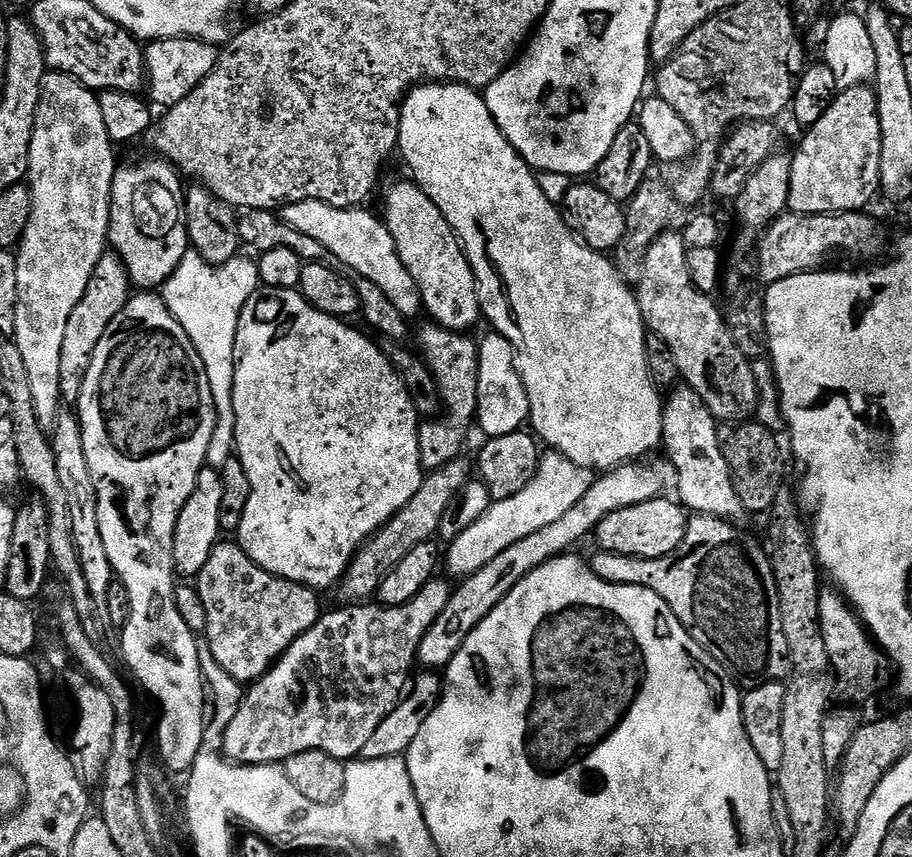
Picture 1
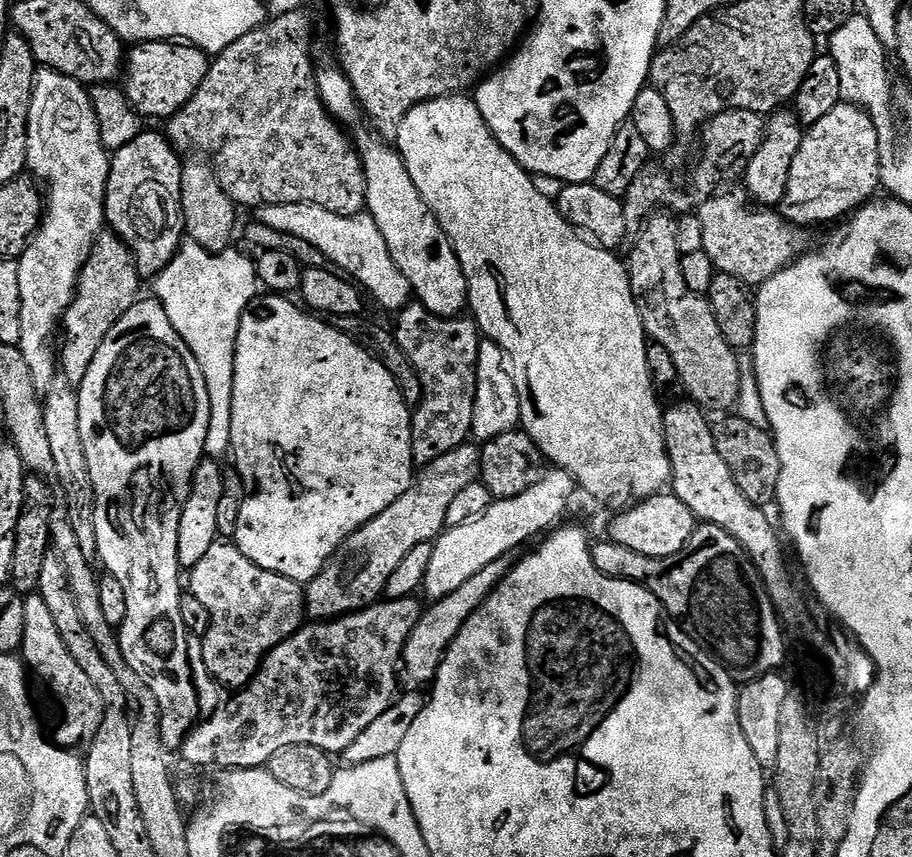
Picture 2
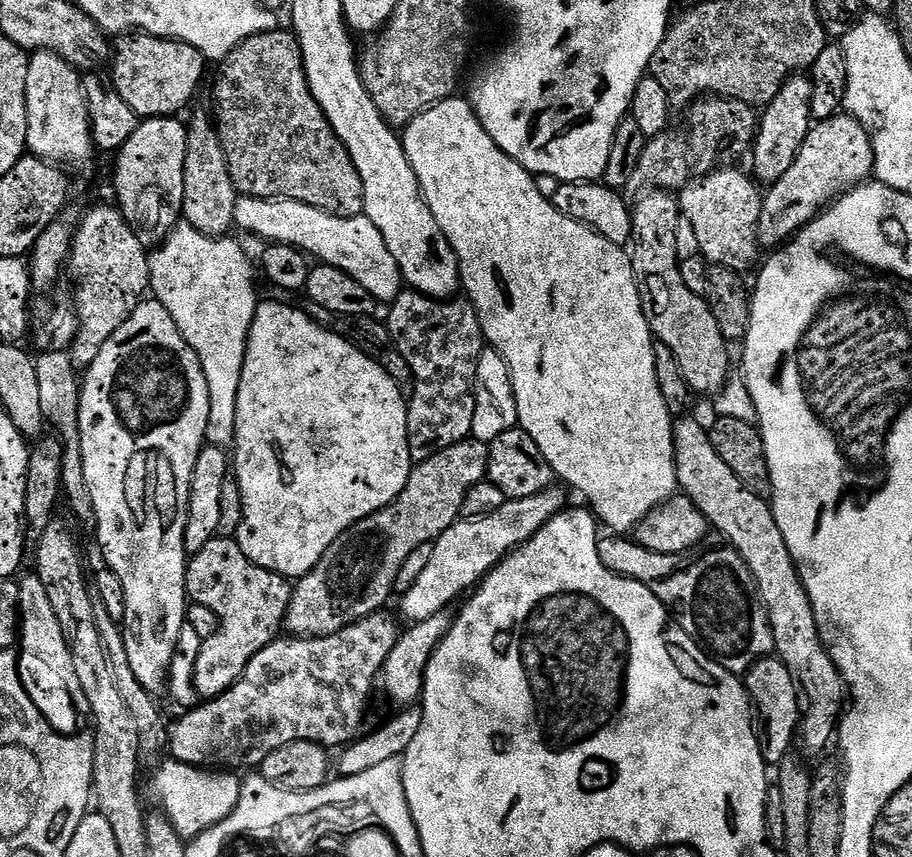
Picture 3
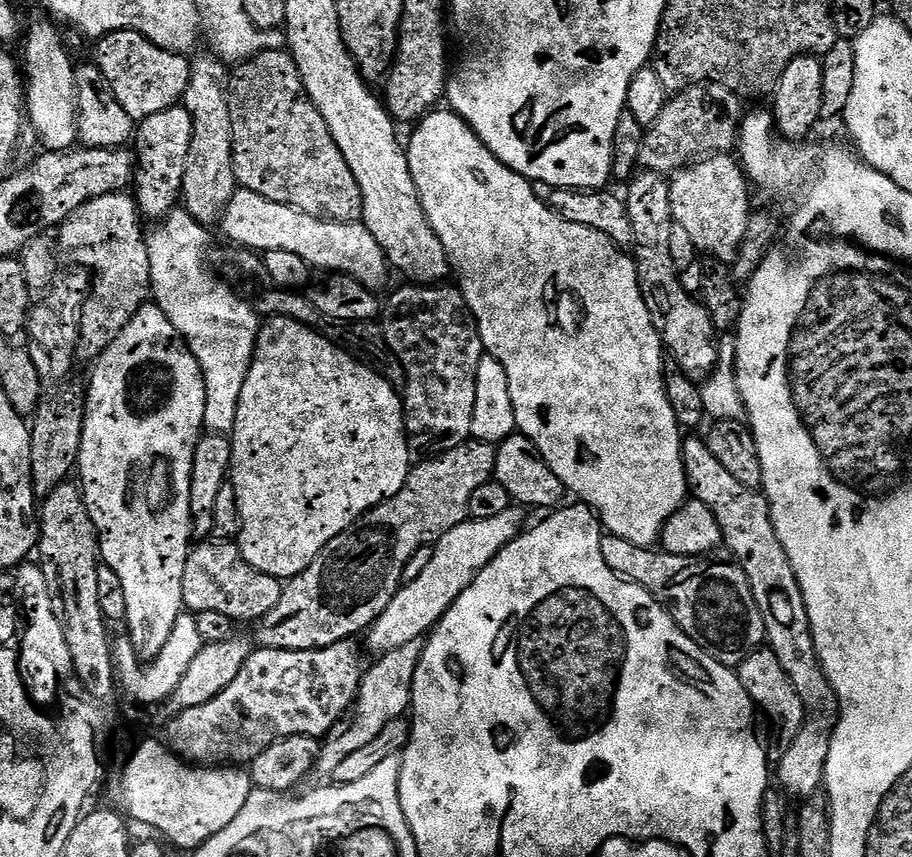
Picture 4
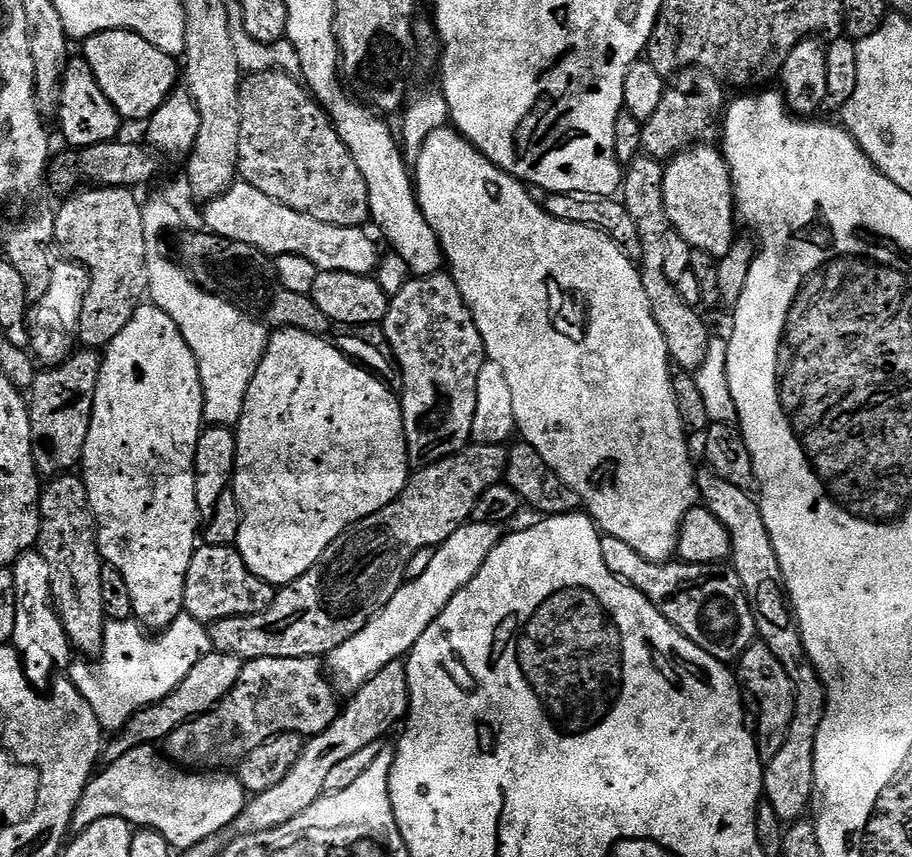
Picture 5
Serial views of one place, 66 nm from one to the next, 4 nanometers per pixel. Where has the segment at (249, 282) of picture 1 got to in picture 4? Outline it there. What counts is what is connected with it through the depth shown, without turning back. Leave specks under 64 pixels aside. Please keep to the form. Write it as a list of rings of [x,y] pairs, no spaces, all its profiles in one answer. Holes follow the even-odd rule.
[[[182,206],[173,208],[157,224],[160,225],[146,236],[152,279],[150,296],[185,339],[203,371],[206,386],[205,431],[227,435],[237,418],[238,398],[252,365],[260,317],[247,299],[238,294],[235,287],[225,283],[210,267],[209,261],[208,264],[204,261],[209,232],[205,225],[199,224]]]

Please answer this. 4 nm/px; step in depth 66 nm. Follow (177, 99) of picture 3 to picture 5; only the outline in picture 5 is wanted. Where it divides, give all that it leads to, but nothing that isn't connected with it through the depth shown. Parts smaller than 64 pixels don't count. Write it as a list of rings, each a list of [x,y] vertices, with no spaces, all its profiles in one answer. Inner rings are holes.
[[[129,28],[102,30],[98,34],[87,36],[82,42],[82,48],[84,60],[90,62],[90,70],[94,70],[98,86],[102,86],[102,94],[110,98],[125,121],[147,121],[177,87],[177,61]]]

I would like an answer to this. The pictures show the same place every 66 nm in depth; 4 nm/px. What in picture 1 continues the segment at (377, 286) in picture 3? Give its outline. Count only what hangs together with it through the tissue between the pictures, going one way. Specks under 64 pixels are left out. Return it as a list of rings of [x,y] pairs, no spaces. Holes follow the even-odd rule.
[[[303,200],[283,205],[282,215],[286,223],[294,226],[294,230],[310,234],[314,242],[322,242],[322,246],[326,246],[337,261],[341,260],[344,268],[353,268],[362,274],[362,278],[370,278],[370,282],[386,293],[386,298],[394,302],[404,317],[421,315],[420,292],[416,289],[414,278],[410,278],[410,270],[406,270],[406,266],[402,266],[402,258],[398,258],[390,230],[379,215],[371,216],[364,211],[363,207],[335,208],[321,200]]]

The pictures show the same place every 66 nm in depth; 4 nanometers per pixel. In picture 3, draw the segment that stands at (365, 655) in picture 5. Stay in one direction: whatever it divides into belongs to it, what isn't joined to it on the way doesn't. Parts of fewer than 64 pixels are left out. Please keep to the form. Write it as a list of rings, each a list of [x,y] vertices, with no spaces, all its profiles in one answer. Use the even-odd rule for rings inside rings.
[[[553,486],[545,490],[542,494],[536,494],[534,498],[522,498],[521,500],[505,500],[502,510],[494,510],[486,518],[477,520],[459,519],[452,525],[450,530],[446,530],[432,544],[432,553],[430,554],[430,563],[426,570],[418,574],[418,582],[410,586],[410,590],[403,593],[404,616],[408,622],[417,622],[430,618],[434,614],[445,611],[460,595],[463,597],[469,590],[475,589],[480,581],[504,559],[513,550],[519,549],[521,544],[527,542],[546,522],[550,522],[565,507],[564,501],[565,489],[560,486]]]

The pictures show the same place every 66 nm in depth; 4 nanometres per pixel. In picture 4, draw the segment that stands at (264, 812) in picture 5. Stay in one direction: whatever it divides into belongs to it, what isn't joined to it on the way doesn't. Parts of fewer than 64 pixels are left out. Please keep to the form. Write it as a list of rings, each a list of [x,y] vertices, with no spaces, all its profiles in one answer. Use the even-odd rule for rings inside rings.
[[[415,640],[406,642],[406,646],[398,646],[394,650],[383,653],[377,659],[380,660],[377,664],[367,665],[360,683],[360,694],[354,705],[354,715],[351,717],[352,725],[349,728],[341,727],[319,745],[314,761],[317,773],[320,771],[324,778],[331,777],[334,766],[338,766],[338,762],[343,762],[349,754],[354,754],[354,750],[362,750],[362,746],[370,746],[370,742],[374,742],[374,738],[378,738],[378,734],[382,734],[382,730],[390,726],[390,722],[401,719],[411,709],[412,683],[423,653],[423,643]]]

